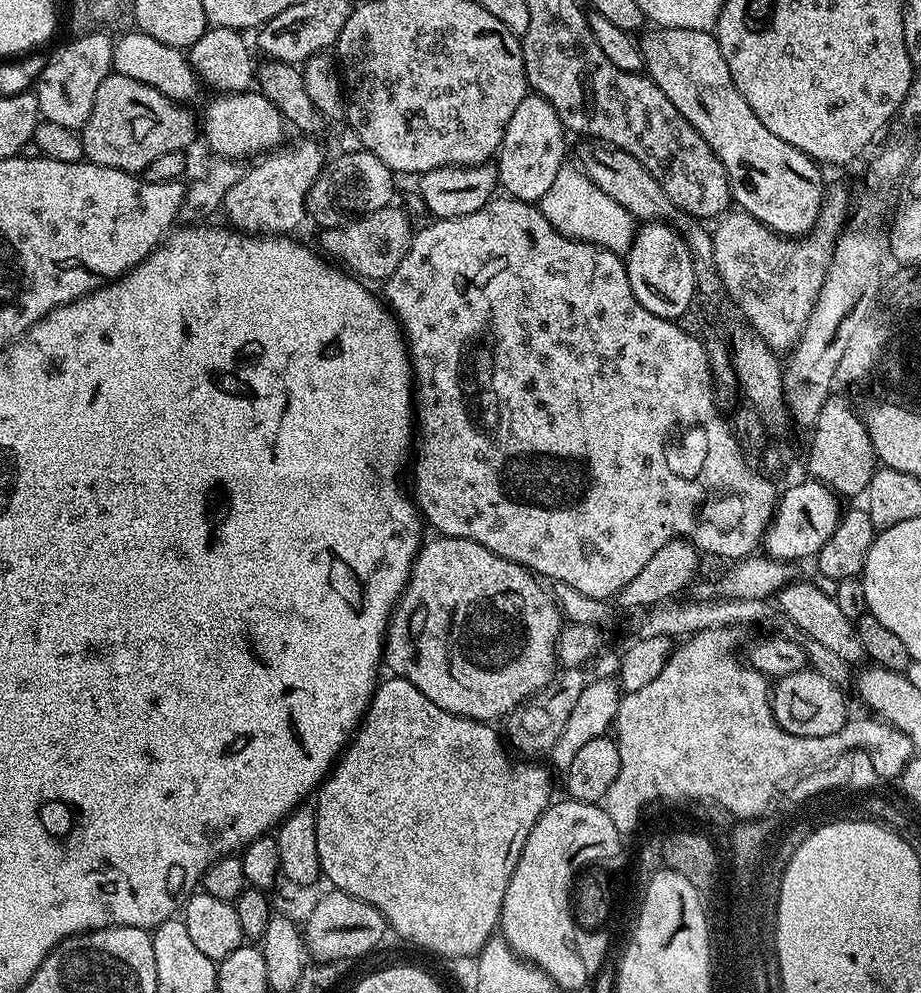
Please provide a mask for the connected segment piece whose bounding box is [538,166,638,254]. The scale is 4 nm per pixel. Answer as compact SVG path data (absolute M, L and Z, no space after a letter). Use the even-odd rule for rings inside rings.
M565 166L558 170L554 183L538 202L540 212L554 226L556 232L581 240L587 244L596 244L617 254L627 253L638 229L638 221L610 195L603 193L579 167Z

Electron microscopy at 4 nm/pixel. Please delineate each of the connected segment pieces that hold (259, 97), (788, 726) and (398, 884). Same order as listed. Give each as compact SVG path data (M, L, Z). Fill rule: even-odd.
M259 90L246 92L225 92L213 95L208 109L202 116L202 140L208 143L208 148L217 157L243 161L243 156L256 156L271 153L285 143L284 115ZM260 152L260 153L259 153Z
M805 666L801 672L786 674L786 678L775 681L771 685L770 703L778 726L782 726L782 730L786 730L786 734L794 734L802 738L826 738L830 734L838 734L838 730L842 730L842 726L850 719L848 704L844 701L843 694L845 693L840 686Z
M400 676L387 679L379 681L376 691L372 694L372 701L368 703L368 709L364 711L359 728L352 733L348 747L344 749L340 759L324 777L315 793L320 870L323 879L328 879L332 883L329 885L335 891L350 894L377 908L384 915L385 925L391 931L393 928L402 939L409 940L428 952L437 952L440 956L476 958L497 931L502 902L506 898L506 886L510 886L510 878L514 874L514 866L518 866L522 846L526 846L526 838L530 838L530 830L536 825L540 815L553 803L553 773L540 764L527 764L529 761L524 758L511 760L501 733L496 733L491 723L467 720L465 716L455 716L442 710L442 706L430 702L430 698L426 698L426 694L418 690L418 686Z

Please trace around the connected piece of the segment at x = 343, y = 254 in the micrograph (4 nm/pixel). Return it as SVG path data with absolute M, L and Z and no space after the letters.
M396 207L379 208L364 216L356 216L341 227L323 229L319 233L319 247L323 255L333 262L339 262L351 275L365 282L387 281L394 270L398 270L398 262L406 258L406 250L410 250L414 235L414 227L408 221L407 214Z

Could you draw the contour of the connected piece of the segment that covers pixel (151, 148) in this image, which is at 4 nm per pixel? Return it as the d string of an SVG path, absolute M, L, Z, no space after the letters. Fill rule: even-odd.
M109 74L98 86L98 94L94 94L94 110L90 110L90 118L82 129L84 154L91 163L98 166L110 166L114 170L140 174L150 166L159 155L171 152L184 152L198 136L198 120L187 112L183 103L171 100L166 94L146 86L142 82L134 82L134 78L126 78Z

